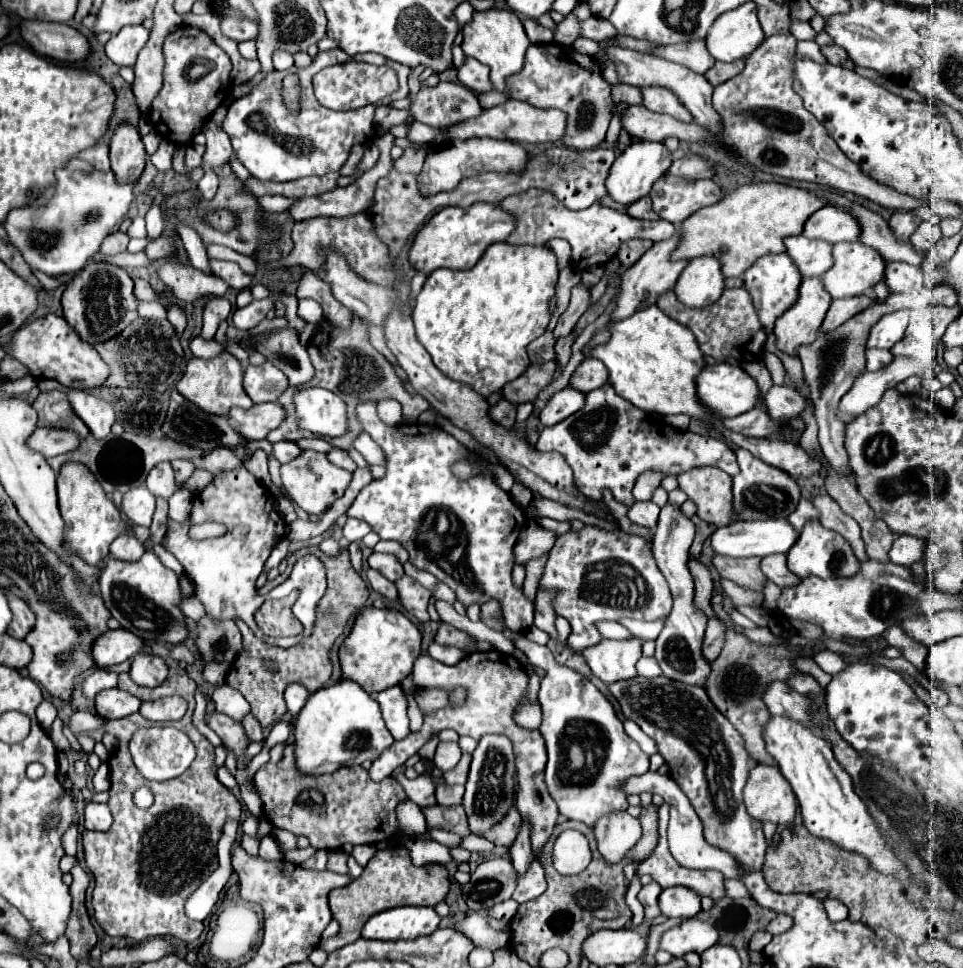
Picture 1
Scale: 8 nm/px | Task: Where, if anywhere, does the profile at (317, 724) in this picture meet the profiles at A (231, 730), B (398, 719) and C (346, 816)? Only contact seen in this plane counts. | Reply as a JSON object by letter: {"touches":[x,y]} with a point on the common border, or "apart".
{"A":"apart","B":{"touches":[382,717]},"C":{"touches":[317,773]}}

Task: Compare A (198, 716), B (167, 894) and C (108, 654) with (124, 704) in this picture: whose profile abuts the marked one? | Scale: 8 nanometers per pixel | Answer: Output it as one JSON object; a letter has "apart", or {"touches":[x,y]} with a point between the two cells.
{"A":"apart","B":{"touches":[130,693]},"C":"apart"}

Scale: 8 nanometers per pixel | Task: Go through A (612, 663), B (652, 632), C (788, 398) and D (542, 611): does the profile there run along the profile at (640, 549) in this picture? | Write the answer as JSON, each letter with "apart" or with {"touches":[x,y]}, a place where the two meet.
{"A":{"touches":[592,645]},"B":{"touches":[641,619]},"C":"apart","D":{"touches":[554,598]}}

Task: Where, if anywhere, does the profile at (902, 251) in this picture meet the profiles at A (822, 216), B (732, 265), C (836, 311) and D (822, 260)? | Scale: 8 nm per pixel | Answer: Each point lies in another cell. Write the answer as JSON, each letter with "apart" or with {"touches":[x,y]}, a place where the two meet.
{"A":{"touches":[852,213]},"B":{"touches":[826,196]},"C":"apart","D":"apart"}

